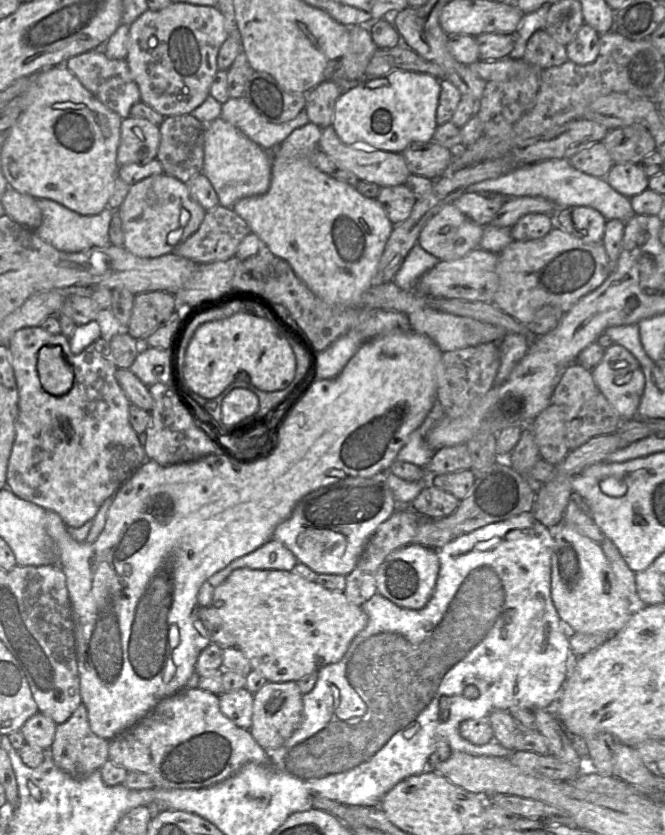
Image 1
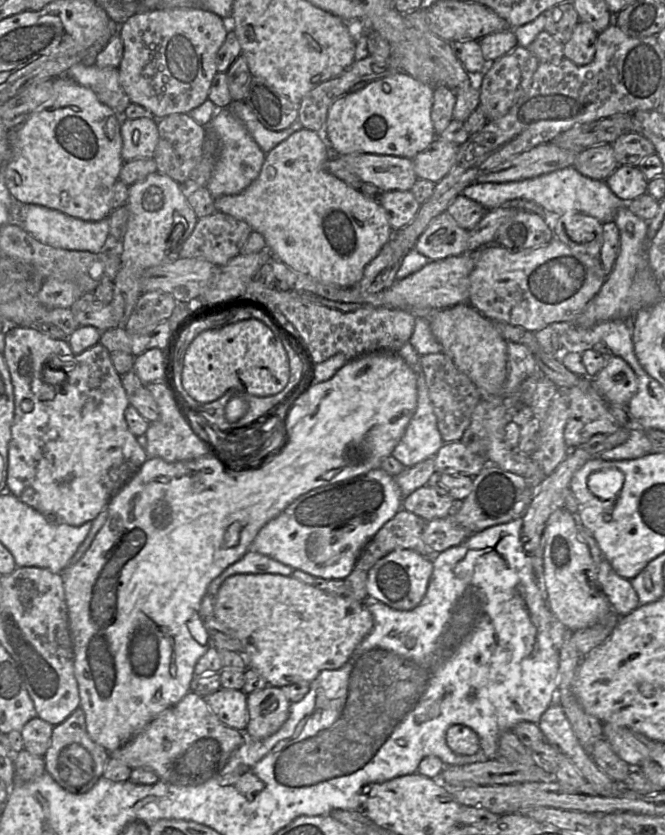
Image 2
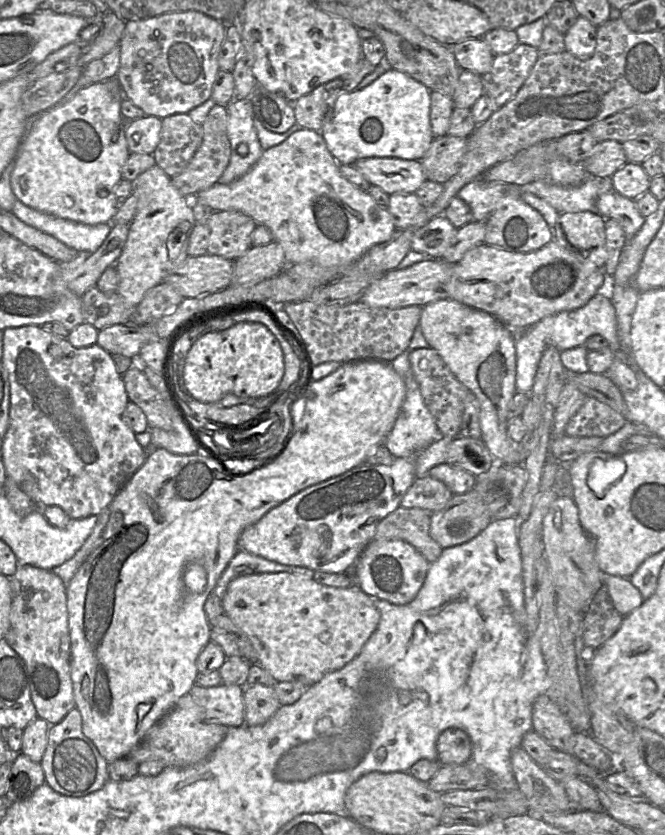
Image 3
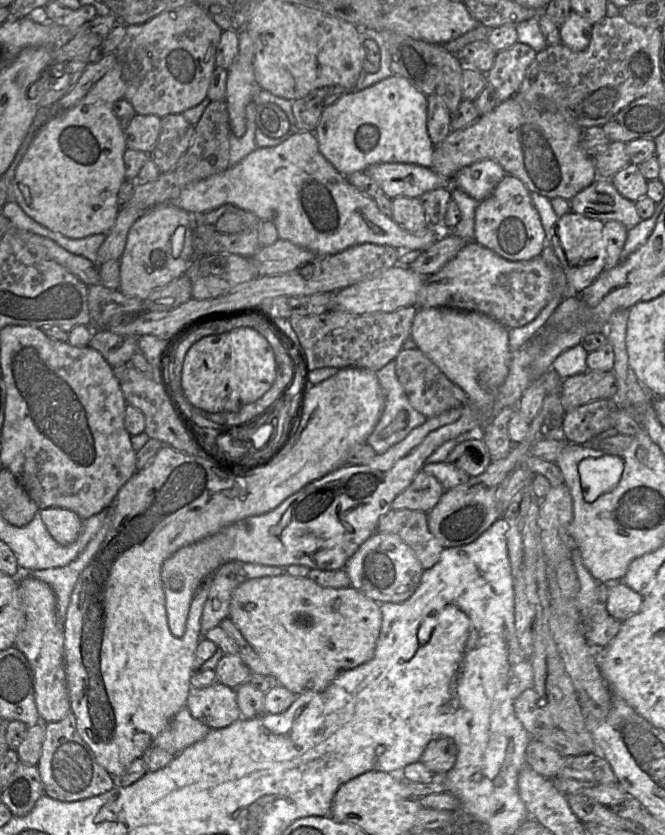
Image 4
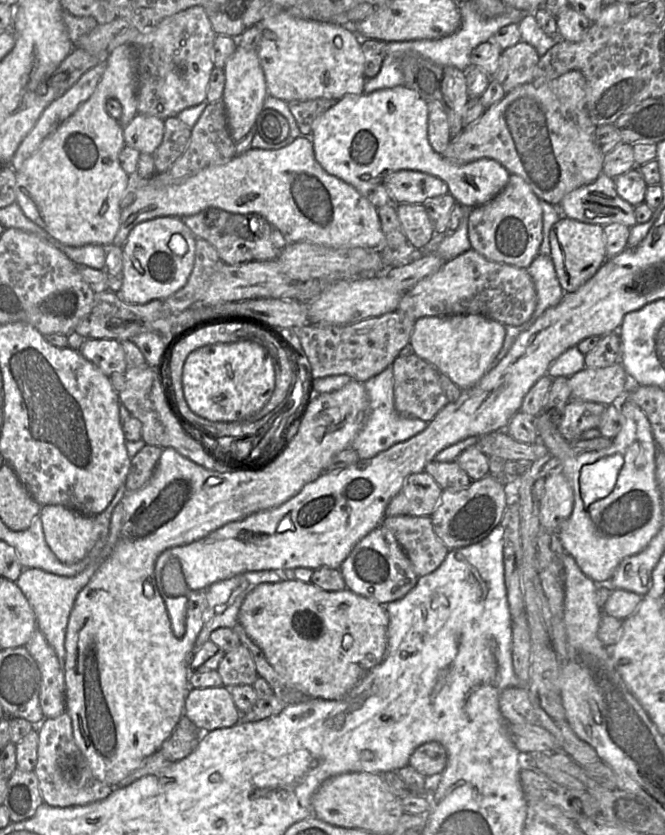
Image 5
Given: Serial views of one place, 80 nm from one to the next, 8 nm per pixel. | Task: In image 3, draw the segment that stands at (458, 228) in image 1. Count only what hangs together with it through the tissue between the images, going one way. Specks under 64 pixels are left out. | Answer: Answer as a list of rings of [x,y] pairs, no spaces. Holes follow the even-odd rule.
[[[444,214],[438,215],[413,232],[411,250],[430,258],[441,258],[452,245],[457,231]]]

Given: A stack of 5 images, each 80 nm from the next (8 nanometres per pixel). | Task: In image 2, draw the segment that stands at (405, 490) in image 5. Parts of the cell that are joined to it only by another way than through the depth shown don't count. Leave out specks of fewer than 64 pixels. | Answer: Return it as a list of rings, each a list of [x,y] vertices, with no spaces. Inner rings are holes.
[[[427,484],[404,497],[402,507],[427,522],[447,516],[456,509],[459,502],[461,501],[456,501],[445,488]]]

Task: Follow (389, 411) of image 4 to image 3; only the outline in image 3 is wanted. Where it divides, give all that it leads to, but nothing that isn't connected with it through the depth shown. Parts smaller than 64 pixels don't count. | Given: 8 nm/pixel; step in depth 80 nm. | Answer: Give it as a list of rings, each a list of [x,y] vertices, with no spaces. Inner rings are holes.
[[[409,349],[405,350],[390,363],[406,385],[406,397],[401,411],[392,430],[389,432],[383,443],[395,458],[409,457],[417,454],[421,450],[427,448],[434,441],[444,437],[441,434],[434,417],[424,403],[419,386],[411,369],[409,352]]]

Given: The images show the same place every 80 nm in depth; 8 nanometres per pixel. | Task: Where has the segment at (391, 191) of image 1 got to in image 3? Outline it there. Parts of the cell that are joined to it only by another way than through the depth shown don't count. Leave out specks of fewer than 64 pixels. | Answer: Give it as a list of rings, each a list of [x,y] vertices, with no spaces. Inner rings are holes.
[[[416,193],[389,195],[388,211],[397,229],[419,229],[428,222],[425,206]]]

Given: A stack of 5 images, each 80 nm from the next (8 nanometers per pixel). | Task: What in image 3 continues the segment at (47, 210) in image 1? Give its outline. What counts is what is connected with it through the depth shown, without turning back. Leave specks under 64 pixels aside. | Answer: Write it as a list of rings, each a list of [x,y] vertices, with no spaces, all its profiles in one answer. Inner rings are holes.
[[[16,200],[12,208],[20,221],[48,234],[77,252],[94,253],[109,235],[112,223],[87,225],[37,211]]]

